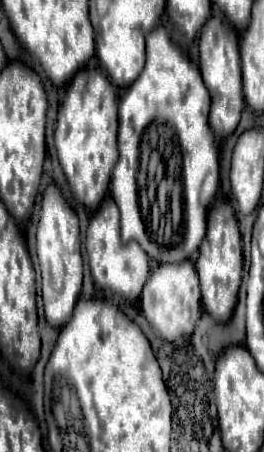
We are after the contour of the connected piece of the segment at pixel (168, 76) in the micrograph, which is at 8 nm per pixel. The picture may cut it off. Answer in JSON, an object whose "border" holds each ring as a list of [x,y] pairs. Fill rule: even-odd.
{"border":[[[166,26],[154,28],[146,36],[146,66],[138,78],[122,96],[118,106],[118,152],[120,158],[112,172],[112,198],[120,208],[122,216],[122,242],[136,240],[142,244],[146,254],[156,262],[182,262],[190,260],[198,250],[206,234],[206,210],[210,200],[218,190],[218,146],[214,130],[210,128],[210,94],[202,82],[198,66],[188,58],[188,54],[170,38]],[[152,120],[170,124],[180,140],[182,150],[182,178],[184,178],[184,222],[186,230],[182,232],[182,242],[174,242],[170,250],[158,246],[146,234],[142,214],[138,210],[138,188],[134,186],[134,170],[138,170],[138,154],[142,132],[150,126]]]}

